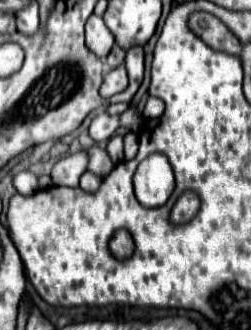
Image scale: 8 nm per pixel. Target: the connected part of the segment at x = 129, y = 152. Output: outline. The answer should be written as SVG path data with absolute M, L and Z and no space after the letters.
M128 132L124 136L124 152L126 152L126 160L132 160L138 152L138 136L134 132Z

